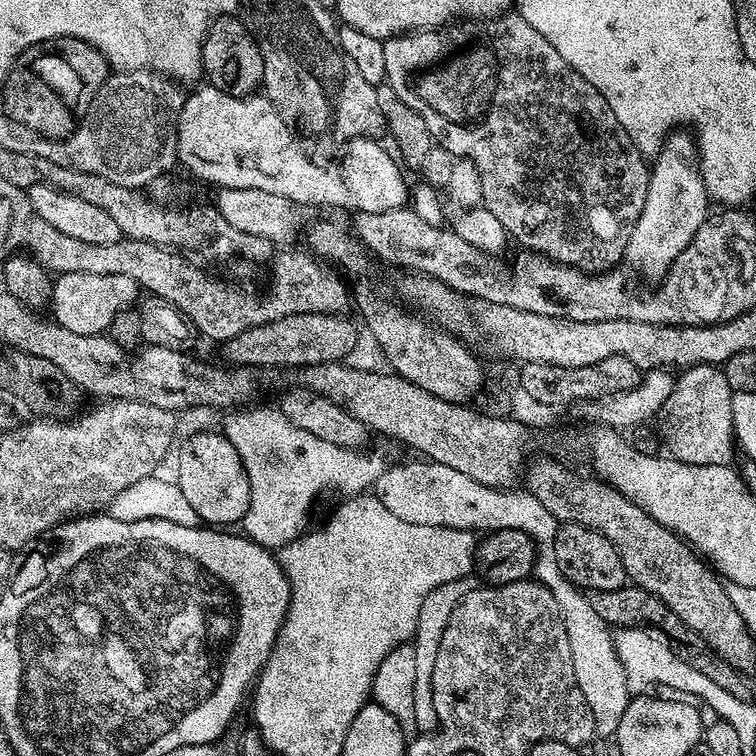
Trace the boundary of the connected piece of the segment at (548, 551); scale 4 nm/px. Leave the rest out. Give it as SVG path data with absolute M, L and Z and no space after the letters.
M417 460L396 466L389 465L374 485L374 494L379 501L404 522L420 526L442 526L471 532L489 532L498 529L516 529L530 535L536 544L536 562L533 577L545 588L558 596L563 625L580 632L584 624L588 628L603 628L605 621L594 614L591 599L575 584L569 582L558 568L554 558L553 542L560 529L560 522L527 489L492 488L474 482L466 474L434 463L429 460Z

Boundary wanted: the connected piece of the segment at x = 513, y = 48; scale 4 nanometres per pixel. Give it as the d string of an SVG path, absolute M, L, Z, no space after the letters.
M503 14L482 20L468 18L435 30L391 36L384 41L384 54L386 83L392 87L394 94L398 94L398 98L402 98L402 102L406 102L406 106L410 106L410 110L418 110L418 114L422 114L422 122L426 122L433 141L439 147L450 152L453 157L467 158L474 162L482 178L483 206L488 208L490 214L494 214L494 218L498 218L498 222L502 222L509 237L513 241L517 240L521 249L543 253L559 264L588 273L607 272L619 265L616 263L621 263L628 235L632 233L632 224L638 222L642 214L648 189L649 165L626 134L622 122L614 118L614 110L610 110L606 98L602 98L598 89L590 86L590 82L586 82L582 74L574 71L564 61L562 54L558 54L558 50L554 50L554 46L550 46L550 42L546 42L546 38L542 38L542 34L534 30L534 26L530 26L530 22L526 22L518 14Z

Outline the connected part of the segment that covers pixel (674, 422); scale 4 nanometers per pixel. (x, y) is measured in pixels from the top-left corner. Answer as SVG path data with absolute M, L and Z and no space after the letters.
M696 364L693 368L683 369L675 377L669 390L669 396L655 417L654 425L660 431L660 440L664 443L663 451L673 460L681 460L694 466L722 466L732 464L734 452L734 433L732 430L732 393L726 382L723 367L715 364Z

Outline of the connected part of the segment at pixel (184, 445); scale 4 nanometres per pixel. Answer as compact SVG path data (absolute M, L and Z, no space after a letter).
M196 432L181 442L180 449L178 444L175 449L177 452L174 479L186 497L186 502L190 502L194 514L198 514L198 518L205 525L239 525L250 500L248 475L238 450L234 450L227 436L216 432Z

